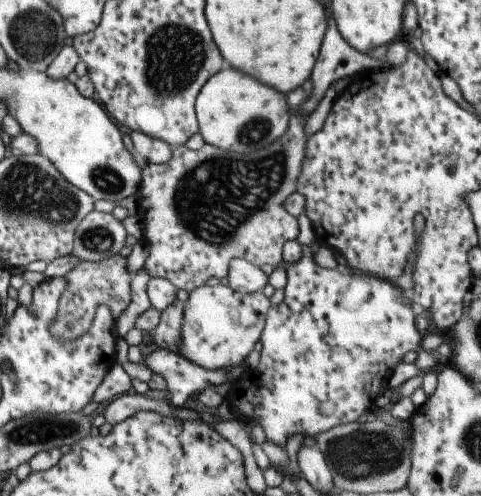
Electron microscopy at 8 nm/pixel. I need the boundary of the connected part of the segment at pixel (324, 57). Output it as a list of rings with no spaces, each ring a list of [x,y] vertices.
[[[328,17],[326,19],[326,31],[319,49],[319,56],[314,63],[314,67],[312,67],[312,73],[310,73],[310,83],[312,84],[312,91],[310,91],[310,97],[302,103],[302,107],[300,107],[300,115],[304,117],[304,123],[309,118],[311,113],[314,111],[316,106],[318,105],[320,99],[322,99],[326,89],[328,89],[329,85],[336,81],[338,78],[344,76],[353,76],[356,72],[359,72],[362,69],[386,69],[386,67],[391,67],[388,63],[383,62],[382,60],[374,59],[367,57],[364,54],[360,54],[356,49],[352,49],[342,36],[338,33],[336,29],[336,24],[334,23],[334,19],[332,17]]]

